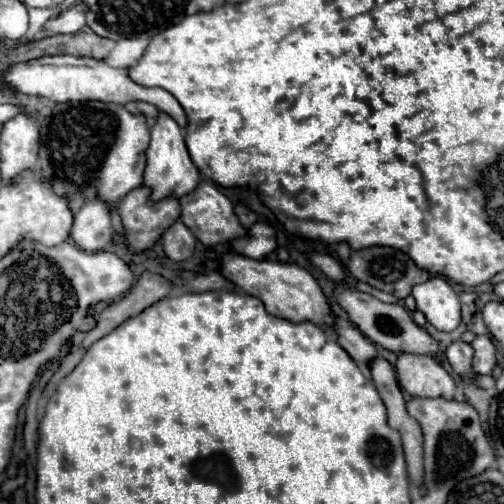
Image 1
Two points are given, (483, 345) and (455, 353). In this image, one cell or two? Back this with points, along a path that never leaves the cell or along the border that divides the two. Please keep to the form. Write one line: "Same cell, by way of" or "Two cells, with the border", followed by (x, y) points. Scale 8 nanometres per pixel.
Two cells, with the border (471, 344), (472, 348), (474, 349), (471, 369), (472, 372), (476, 373), (477, 375)

